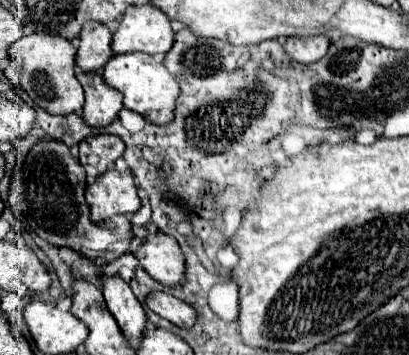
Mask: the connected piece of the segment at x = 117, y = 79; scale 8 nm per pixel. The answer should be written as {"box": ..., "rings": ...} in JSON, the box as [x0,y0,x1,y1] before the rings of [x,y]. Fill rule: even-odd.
{"box":[102,54,180,124],"rings":[[[114,54],[102,68],[104,82],[124,94],[124,108],[138,112],[152,124],[170,124],[174,120],[176,100],[180,96],[178,80],[148,54]]]}

